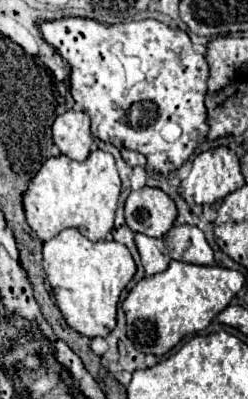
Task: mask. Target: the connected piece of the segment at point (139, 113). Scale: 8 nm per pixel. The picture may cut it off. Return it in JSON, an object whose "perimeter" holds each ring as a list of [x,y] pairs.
{"perimeter":[[[65,17],[65,19],[55,19],[55,21],[41,21],[39,29],[41,29],[43,39],[47,43],[51,43],[59,51],[59,55],[63,59],[67,59],[67,63],[71,65],[71,95],[73,95],[75,103],[91,117],[91,133],[93,133],[93,137],[97,137],[101,141],[107,141],[107,143],[113,143],[117,149],[125,147],[125,149],[139,151],[141,155],[147,157],[147,169],[151,169],[155,173],[161,173],[161,175],[167,175],[167,173],[177,171],[179,167],[183,167],[189,161],[189,157],[193,155],[195,147],[205,141],[209,125],[207,125],[207,109],[205,109],[203,99],[205,99],[205,93],[207,93],[209,65],[207,65],[205,55],[193,51],[191,39],[189,39],[189,35],[185,31],[171,29],[165,23],[155,21],[155,19],[131,21],[131,23],[119,23],[119,25],[103,25],[103,23],[93,21],[93,19],[81,19],[81,17]]]}

